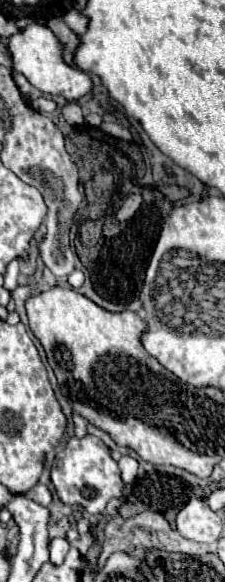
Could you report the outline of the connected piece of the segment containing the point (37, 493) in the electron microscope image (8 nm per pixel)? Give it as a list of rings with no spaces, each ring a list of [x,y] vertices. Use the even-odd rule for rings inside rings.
[[[36,483],[36,485],[26,493],[26,497],[34,499],[36,503],[40,503],[40,505],[44,505],[44,507],[48,507],[50,501],[52,501],[52,493],[50,493],[50,489],[48,489],[46,485],[42,485],[42,483]]]

